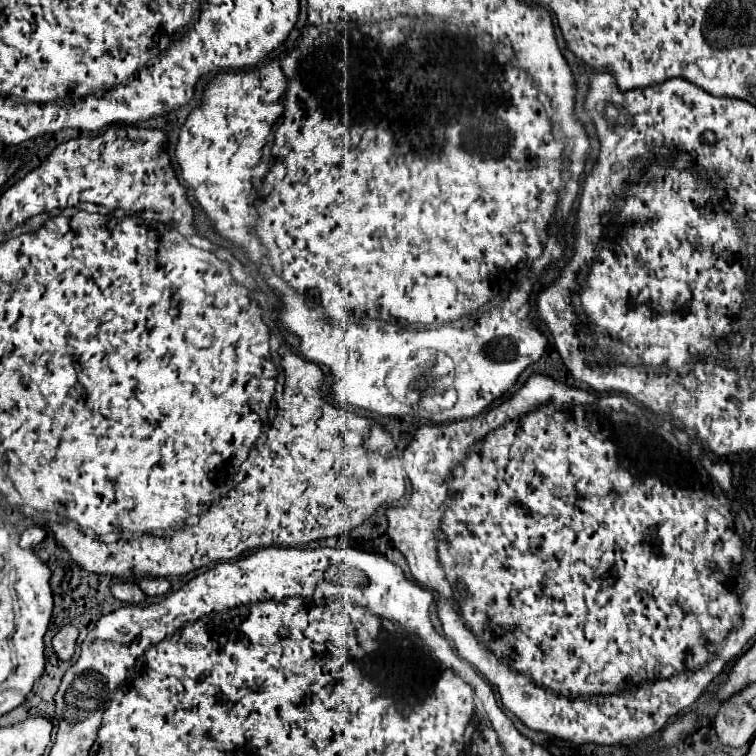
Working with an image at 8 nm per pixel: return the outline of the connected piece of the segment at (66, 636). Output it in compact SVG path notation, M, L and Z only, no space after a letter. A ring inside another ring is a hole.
M63 626L55 636L53 636L53 652L61 662L71 660L75 652L75 640L79 632L75 626Z

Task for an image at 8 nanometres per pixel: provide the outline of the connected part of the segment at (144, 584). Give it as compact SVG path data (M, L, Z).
M143 578L139 580L139 588L147 596L163 596L169 590L169 582L165 578Z

